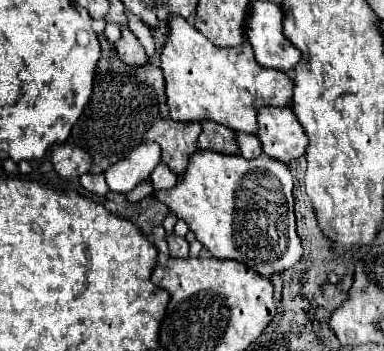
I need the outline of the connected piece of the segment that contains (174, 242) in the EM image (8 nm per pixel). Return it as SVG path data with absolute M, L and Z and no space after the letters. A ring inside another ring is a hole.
M173 233L167 237L167 243L169 243L171 257L189 257L189 243L185 237L179 237Z

